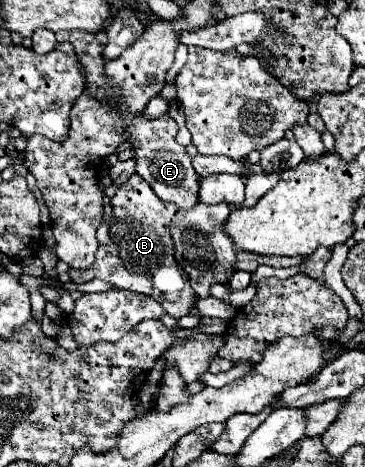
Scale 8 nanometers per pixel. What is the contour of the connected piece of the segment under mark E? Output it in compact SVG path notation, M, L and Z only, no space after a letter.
M140 112L134 116L132 124L124 130L124 140L132 142L136 158L136 174L140 174L152 186L156 196L164 202L176 204L178 208L192 208L198 202L200 180L190 164L186 146L180 146L176 142L176 134L178 126L168 114L150 120L144 116L144 112Z

